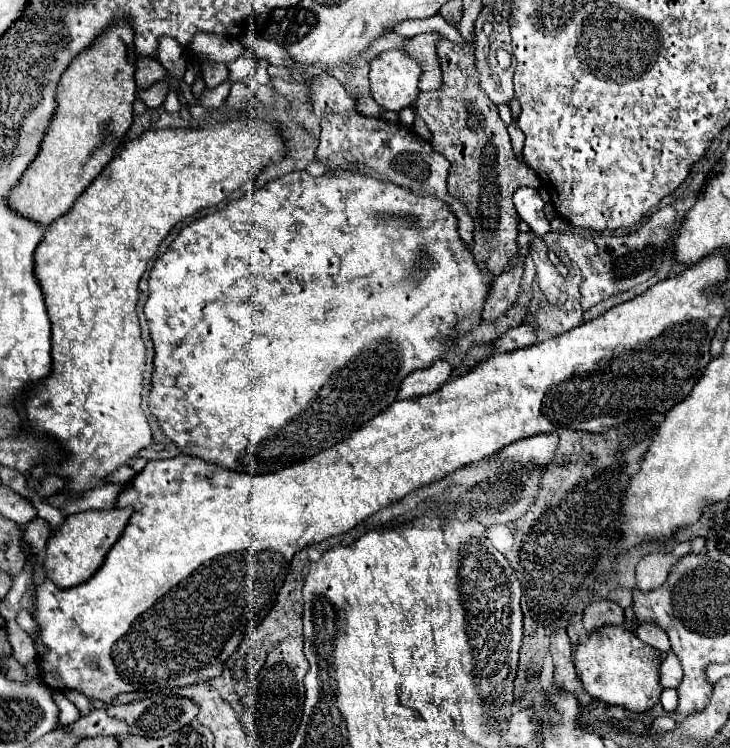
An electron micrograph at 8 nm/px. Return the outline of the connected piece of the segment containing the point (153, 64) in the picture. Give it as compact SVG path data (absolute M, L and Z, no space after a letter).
M139 59L137 61L137 87L139 89L147 89L149 85L153 85L155 81L161 81L165 77L165 69L161 67L159 61L151 61L151 59Z

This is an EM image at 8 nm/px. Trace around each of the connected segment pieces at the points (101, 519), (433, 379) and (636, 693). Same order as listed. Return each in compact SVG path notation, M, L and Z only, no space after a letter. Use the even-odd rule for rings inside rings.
M131 507L93 509L93 511L69 515L65 519L65 523L59 527L59 531L53 537L49 537L49 541L47 541L45 563L43 563L45 575L61 589L85 583L99 569L99 565L103 563L103 557L113 547L113 543L125 529L131 515L133 515Z
M435 361L435 365L427 369L417 369L409 373L401 383L397 399L413 399L437 391L449 379L451 371L453 367L447 361Z
M617 625L587 633L587 639L573 647L575 669L585 691L605 705L621 705L631 711L647 711L659 701L659 657L661 653L655 647L645 645L633 631Z

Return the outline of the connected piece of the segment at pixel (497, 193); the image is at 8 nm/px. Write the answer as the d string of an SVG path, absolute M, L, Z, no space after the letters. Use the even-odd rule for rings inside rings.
M445 37L439 39L437 51L441 59L441 71L443 71L443 85L439 91L433 93L419 93L419 117L425 121L425 125L431 129L431 145L435 151L445 155L451 161L449 171L449 193L457 199L461 199L471 217L475 219L475 231L473 231L473 245L471 251L481 265L481 269L487 269L495 277L505 271L509 265L509 259L517 255L517 225L519 215L515 211L515 205L511 205L511 197L519 187L539 187L541 181L537 173L525 165L513 151L511 139L507 133L507 125L499 117L497 105L483 95L483 91L477 85L477 71L475 71L475 57L473 57L475 41L465 41L463 47L447 41Z

